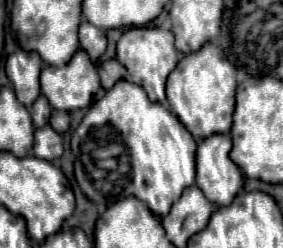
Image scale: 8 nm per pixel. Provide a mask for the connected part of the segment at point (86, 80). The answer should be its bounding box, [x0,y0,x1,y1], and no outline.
[41,50,99,110]

